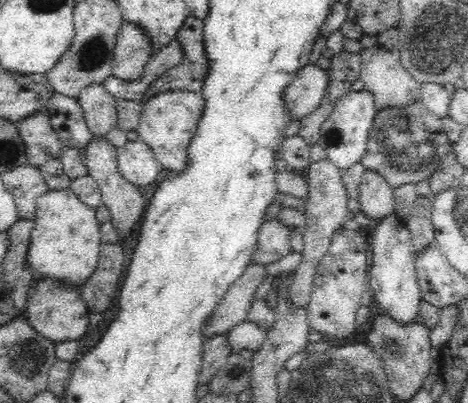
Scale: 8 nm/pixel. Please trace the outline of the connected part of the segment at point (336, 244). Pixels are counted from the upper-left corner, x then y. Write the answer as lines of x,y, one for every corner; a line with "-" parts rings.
341,228
333,235
327,253
317,265
314,289
306,310
309,314
309,326
322,333
327,340
348,337
357,329
356,313
360,308
359,303
369,290
368,257
371,256
365,232

